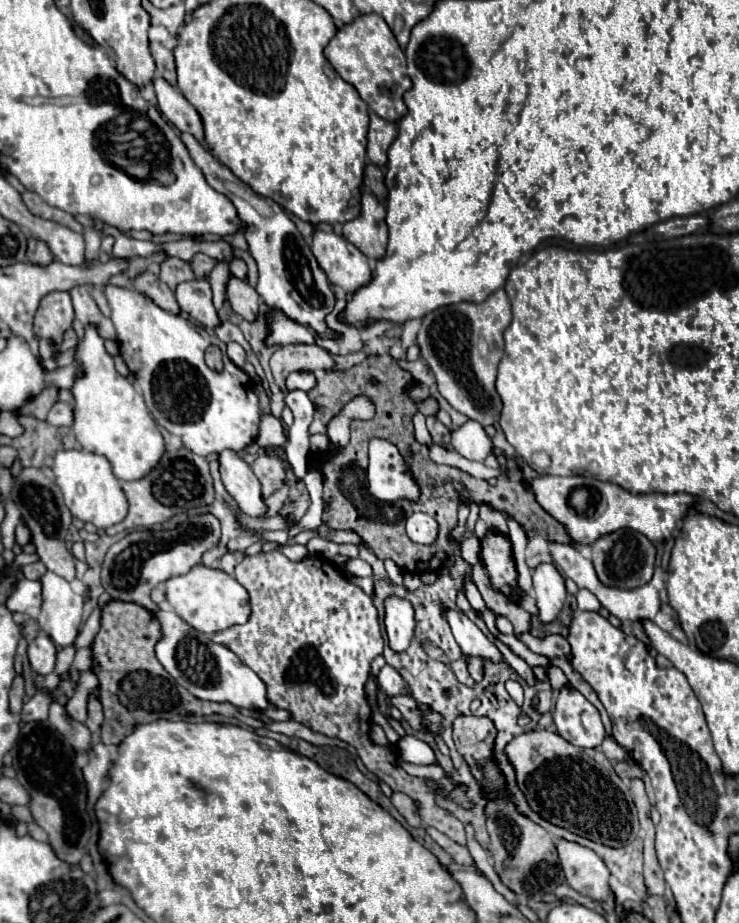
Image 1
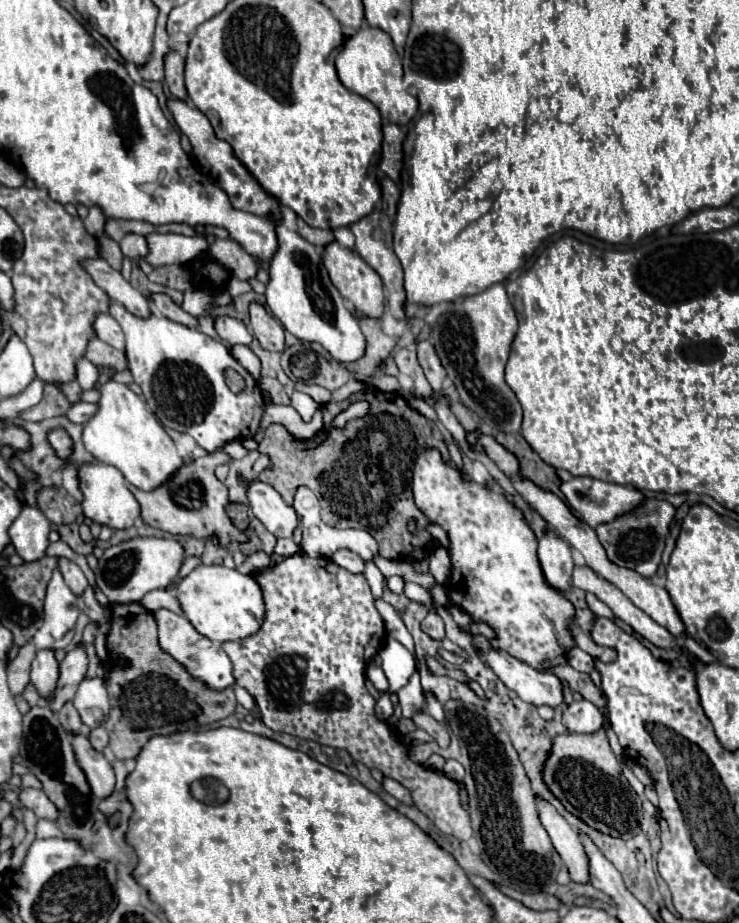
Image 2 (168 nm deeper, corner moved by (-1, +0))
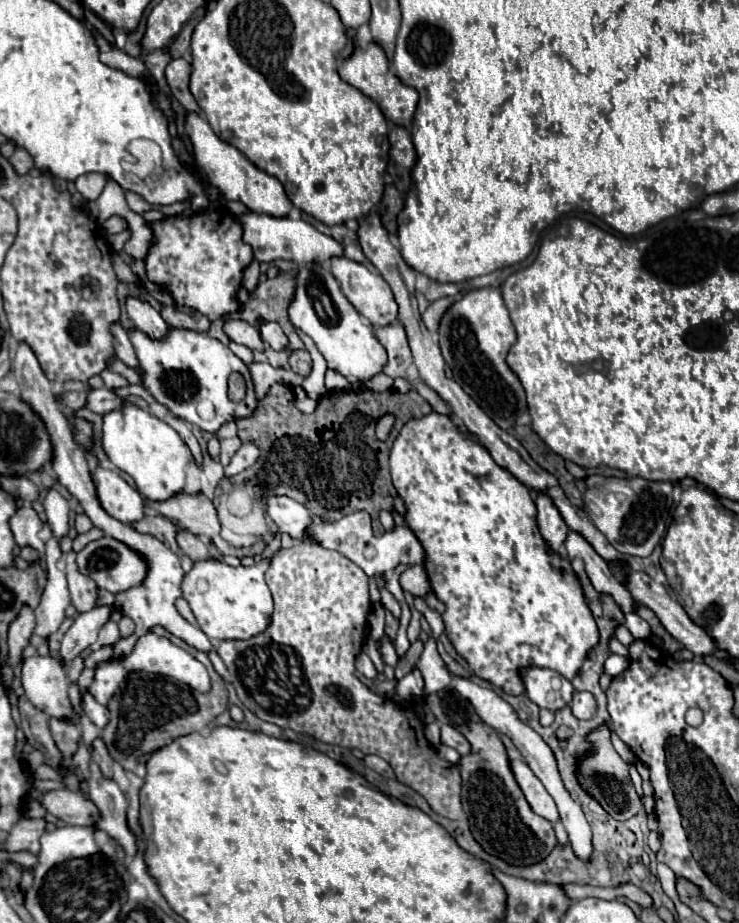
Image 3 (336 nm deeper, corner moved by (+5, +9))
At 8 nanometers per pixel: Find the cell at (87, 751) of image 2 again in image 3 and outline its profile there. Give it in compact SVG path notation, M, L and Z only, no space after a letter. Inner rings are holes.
M91 765L89 771L89 799L99 807L99 829L105 829L123 849L127 855L135 855L137 845L133 833L127 829L125 813L127 813L127 799L119 785L105 777L99 767Z

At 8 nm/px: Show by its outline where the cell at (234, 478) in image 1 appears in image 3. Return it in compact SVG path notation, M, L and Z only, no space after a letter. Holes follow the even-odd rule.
M269 495L265 511L275 521L279 533L289 533L297 541L303 541L301 535L313 521L305 505L285 495Z

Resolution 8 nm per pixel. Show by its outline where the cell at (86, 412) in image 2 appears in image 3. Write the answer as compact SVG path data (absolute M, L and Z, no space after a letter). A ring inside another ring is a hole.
M89 389L87 391L87 409L93 413L107 413L113 409L119 409L121 399L113 395L109 389Z

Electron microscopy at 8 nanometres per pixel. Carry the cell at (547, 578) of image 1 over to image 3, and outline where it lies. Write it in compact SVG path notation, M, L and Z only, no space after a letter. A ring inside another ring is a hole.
M539 493L535 505L537 505L537 527L539 527L539 533L545 539L549 551L551 553L557 553L559 547L567 539L569 527L565 525L565 521L561 519L559 511L555 509L553 501L547 495Z

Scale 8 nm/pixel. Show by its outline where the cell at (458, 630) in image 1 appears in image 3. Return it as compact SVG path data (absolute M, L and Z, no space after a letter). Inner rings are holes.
M521 667L519 675L525 685L525 695L539 707L557 711L569 705L573 685L557 671L543 667Z

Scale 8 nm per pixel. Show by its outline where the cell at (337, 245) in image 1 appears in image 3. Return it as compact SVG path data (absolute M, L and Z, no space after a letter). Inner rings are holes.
M339 255L339 257L333 257L331 259L331 273L333 277L341 283L341 291L343 295L353 303L353 307L371 323L371 325L377 325L377 327L383 327L383 325L389 325L397 319L397 303L393 299L393 293L391 293L391 287L385 283L385 279L375 273L375 271L369 271L369 267L365 263L357 263L357 261L351 261L347 259L345 255Z

